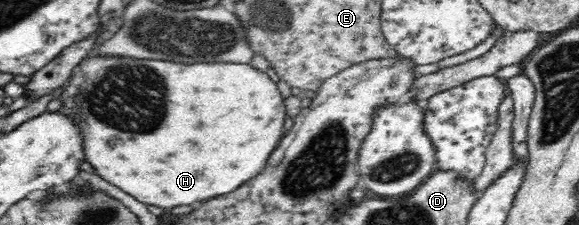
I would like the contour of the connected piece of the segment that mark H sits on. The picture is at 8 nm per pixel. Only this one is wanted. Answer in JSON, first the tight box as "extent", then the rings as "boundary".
{"extent":[58,54,286,208],"boundary":[[[94,54],[84,60],[70,74],[66,84],[58,94],[61,102],[59,109],[62,115],[72,119],[82,135],[82,151],[85,160],[94,166],[94,172],[106,182],[122,188],[138,202],[160,206],[160,208],[178,208],[188,206],[192,202],[204,202],[222,194],[232,192],[240,182],[246,182],[262,172],[268,156],[278,146],[286,122],[285,99],[278,91],[277,85],[264,72],[260,72],[250,64],[234,64],[225,62],[207,62],[194,64],[178,64],[168,60],[152,60],[150,58],[132,58],[131,56],[108,56]]]}

